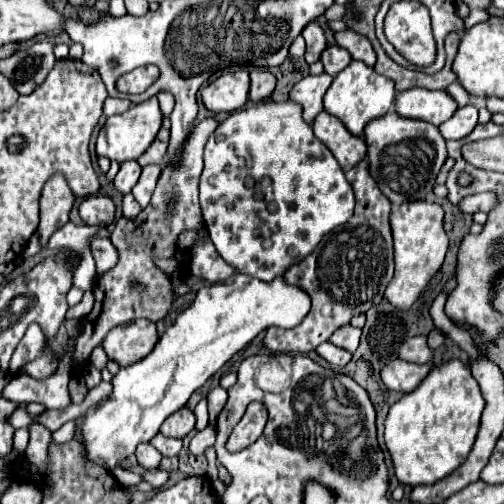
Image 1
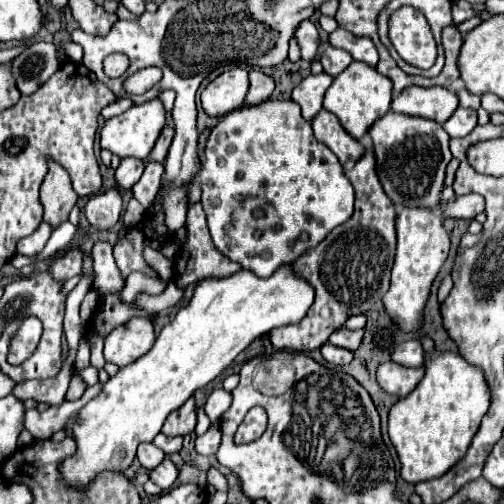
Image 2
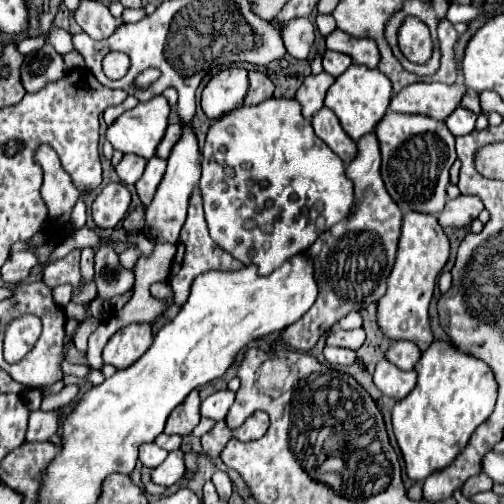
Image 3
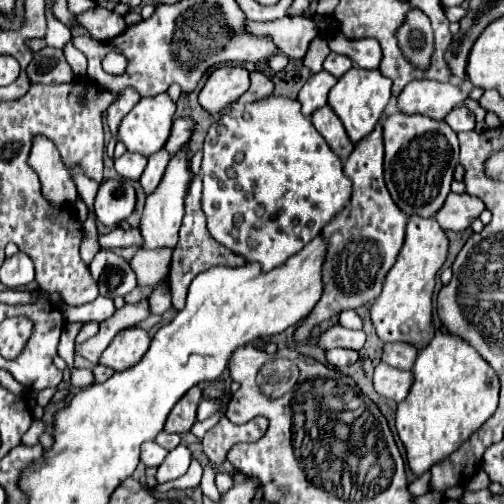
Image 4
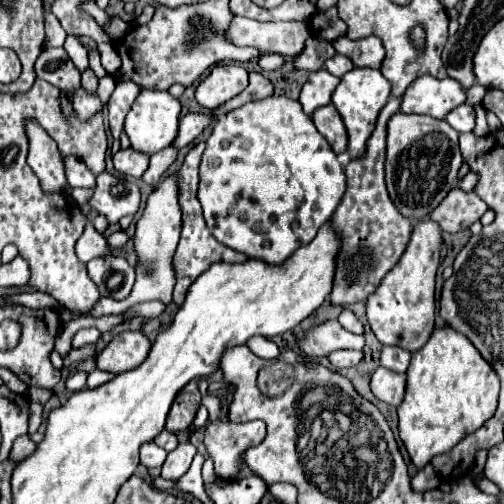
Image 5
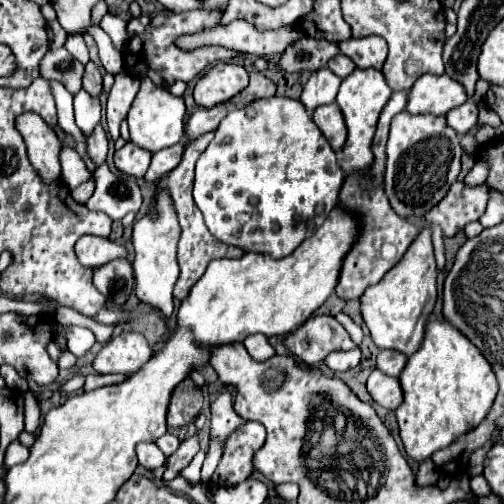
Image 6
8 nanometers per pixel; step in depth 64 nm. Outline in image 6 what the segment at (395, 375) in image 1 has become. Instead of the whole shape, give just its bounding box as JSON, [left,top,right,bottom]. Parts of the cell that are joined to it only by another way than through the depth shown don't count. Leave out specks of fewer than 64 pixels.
[366,370,402,410]

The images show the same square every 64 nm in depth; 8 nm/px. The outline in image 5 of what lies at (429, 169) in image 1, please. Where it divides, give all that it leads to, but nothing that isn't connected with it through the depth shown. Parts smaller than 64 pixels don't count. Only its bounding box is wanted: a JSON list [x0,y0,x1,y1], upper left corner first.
[386,112,462,220]

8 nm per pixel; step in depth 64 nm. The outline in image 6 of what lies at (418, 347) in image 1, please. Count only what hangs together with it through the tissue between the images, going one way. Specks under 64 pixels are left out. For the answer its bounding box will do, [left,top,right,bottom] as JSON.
[376,350,406,376]

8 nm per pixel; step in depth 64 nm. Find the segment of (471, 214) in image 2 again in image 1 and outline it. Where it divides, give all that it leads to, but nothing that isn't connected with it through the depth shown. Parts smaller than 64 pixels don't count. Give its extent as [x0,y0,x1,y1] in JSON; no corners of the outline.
[458,192,496,214]

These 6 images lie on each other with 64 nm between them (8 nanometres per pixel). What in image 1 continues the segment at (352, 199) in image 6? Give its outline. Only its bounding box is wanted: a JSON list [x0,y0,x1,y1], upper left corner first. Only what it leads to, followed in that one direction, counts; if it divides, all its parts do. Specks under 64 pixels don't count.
[264,160,394,354]

